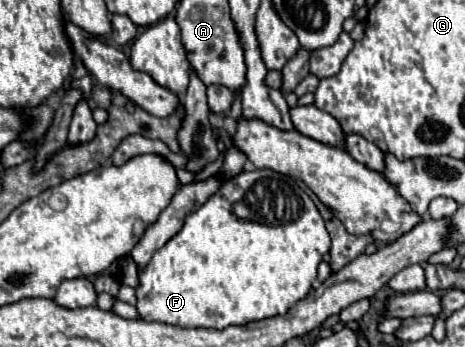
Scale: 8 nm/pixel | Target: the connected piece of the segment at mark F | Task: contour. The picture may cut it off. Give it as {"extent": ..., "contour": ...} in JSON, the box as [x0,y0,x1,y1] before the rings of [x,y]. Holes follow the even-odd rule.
{"extent":[136,169,330,331],"contour":[[[256,169],[242,171],[226,181],[216,195],[186,217],[180,233],[158,249],[150,263],[138,271],[140,285],[136,287],[136,309],[144,321],[160,321],[192,329],[212,327],[220,331],[230,325],[246,325],[248,321],[284,315],[294,303],[308,295],[316,279],[318,263],[330,249],[328,231],[314,201],[306,193],[294,193],[296,197],[290,199],[284,213],[278,213],[276,207],[268,207],[268,177],[268,169]],[[238,201],[246,201],[254,209],[254,219],[240,219],[232,211]]]}

